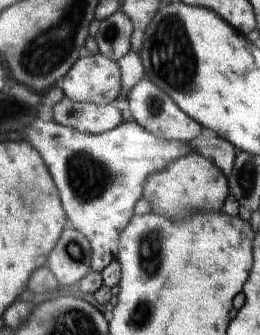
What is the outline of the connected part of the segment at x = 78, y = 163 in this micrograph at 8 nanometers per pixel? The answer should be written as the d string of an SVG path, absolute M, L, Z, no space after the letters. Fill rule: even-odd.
M37 117L21 132L46 161L66 212L67 223L87 237L92 256L90 265L100 273L116 260L119 235L134 215L135 204L144 196L147 177L193 152L188 143L157 138L133 120L123 121L113 130L93 135Z

